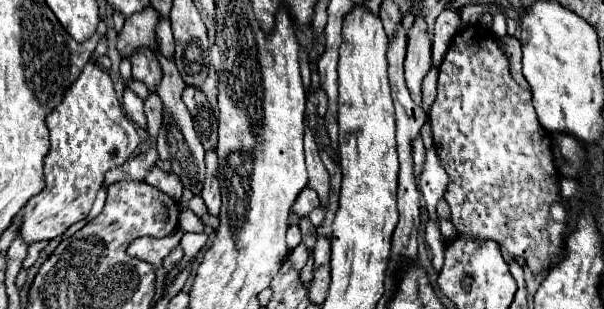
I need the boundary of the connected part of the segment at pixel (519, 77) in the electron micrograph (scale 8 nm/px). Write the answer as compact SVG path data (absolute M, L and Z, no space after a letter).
M503 36L503 38L499 38L499 42L501 42L503 52L509 56L513 80L515 80L519 86L527 86L527 80L525 80L523 74L521 74L521 44L519 44L519 40L513 38L513 36Z

